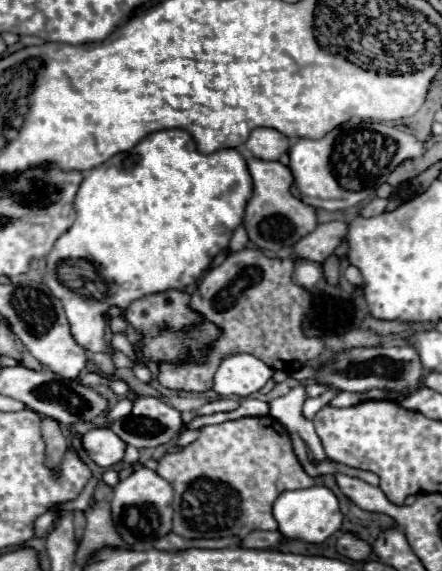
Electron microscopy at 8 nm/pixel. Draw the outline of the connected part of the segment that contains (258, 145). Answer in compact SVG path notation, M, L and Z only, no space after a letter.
M253 129L245 147L253 153L253 157L257 159L265 159L265 161L279 161L279 157L283 153L289 151L291 141L275 131L275 129Z

